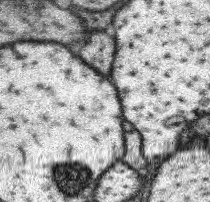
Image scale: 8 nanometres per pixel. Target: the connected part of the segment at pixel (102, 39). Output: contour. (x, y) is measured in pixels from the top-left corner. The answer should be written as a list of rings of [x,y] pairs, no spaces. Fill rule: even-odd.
[[[103,31],[91,33],[91,39],[81,49],[81,57],[89,61],[89,65],[93,65],[99,73],[105,75],[111,75],[115,53],[117,53],[115,39]]]

